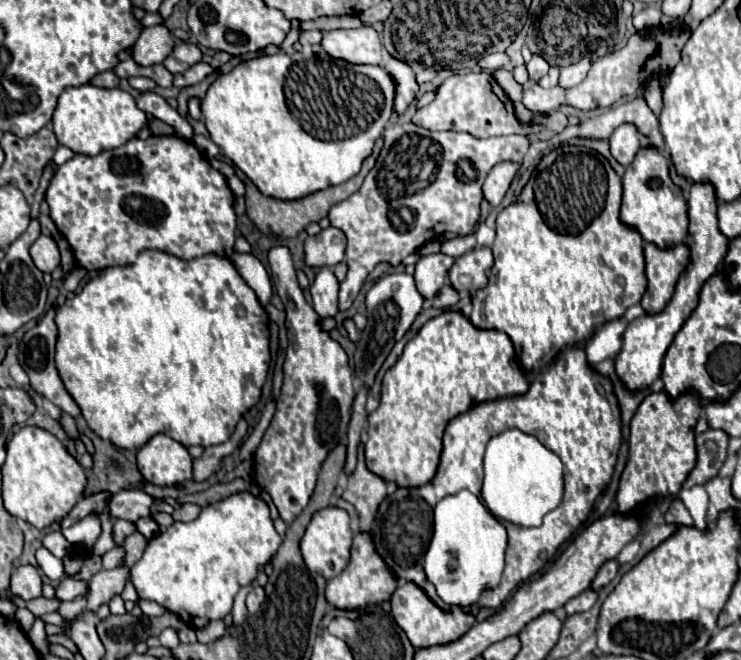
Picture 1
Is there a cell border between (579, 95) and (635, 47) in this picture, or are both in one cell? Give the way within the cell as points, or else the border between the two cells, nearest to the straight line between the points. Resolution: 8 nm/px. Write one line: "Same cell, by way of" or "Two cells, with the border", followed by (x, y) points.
Same cell, by way of (591, 76)

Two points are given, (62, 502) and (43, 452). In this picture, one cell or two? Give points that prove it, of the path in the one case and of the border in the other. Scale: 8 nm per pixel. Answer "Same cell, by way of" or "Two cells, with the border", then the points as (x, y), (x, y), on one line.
Same cell, by way of (35, 477)

